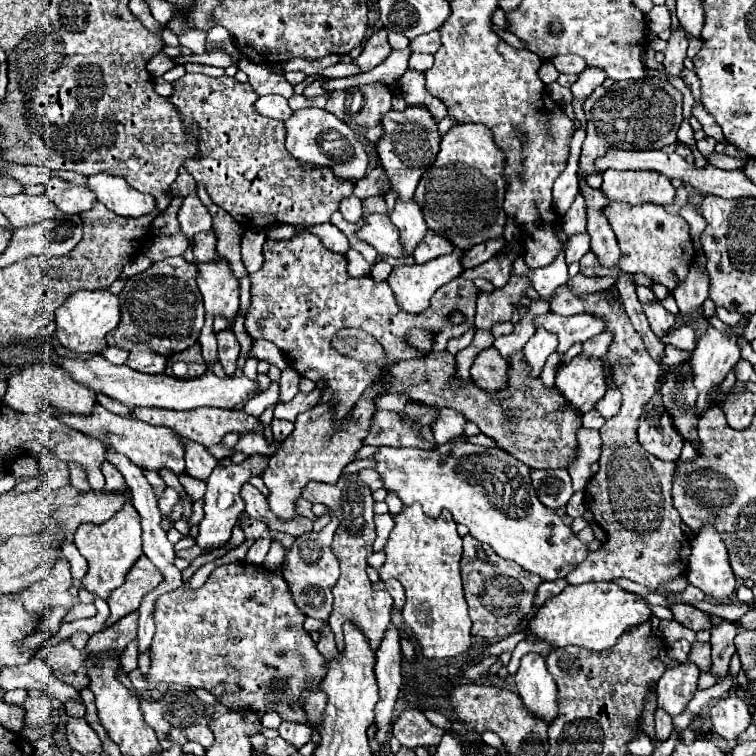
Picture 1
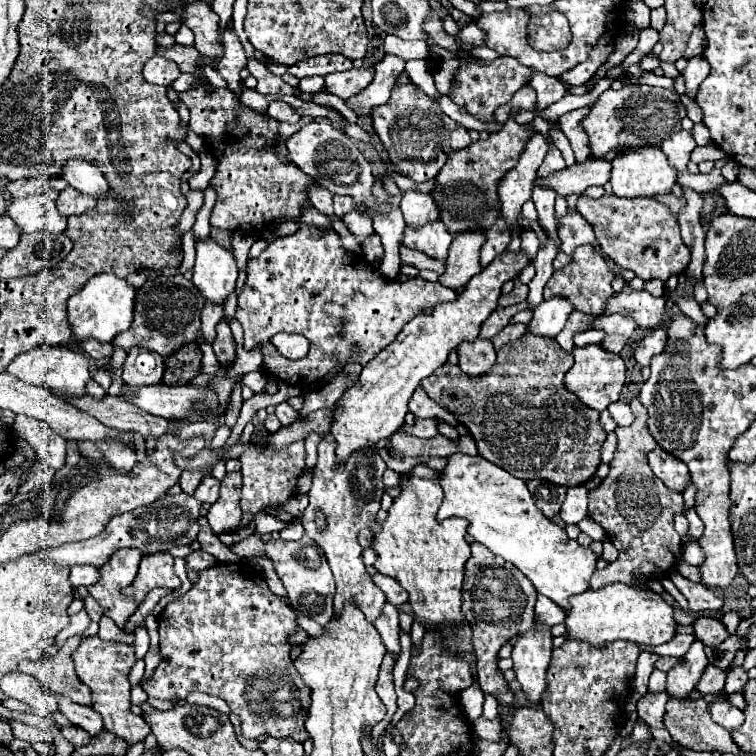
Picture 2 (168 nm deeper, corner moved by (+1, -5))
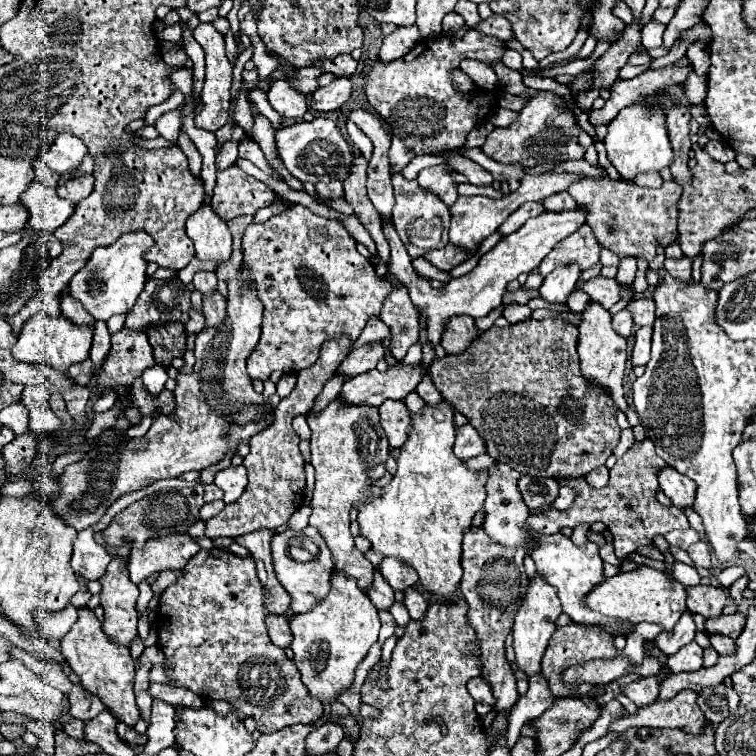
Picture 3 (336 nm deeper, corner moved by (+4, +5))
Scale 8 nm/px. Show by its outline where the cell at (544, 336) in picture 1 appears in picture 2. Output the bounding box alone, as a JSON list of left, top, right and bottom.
[529,297,573,339]

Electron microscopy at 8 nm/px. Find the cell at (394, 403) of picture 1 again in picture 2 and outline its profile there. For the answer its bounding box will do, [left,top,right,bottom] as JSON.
[409,387,459,427]

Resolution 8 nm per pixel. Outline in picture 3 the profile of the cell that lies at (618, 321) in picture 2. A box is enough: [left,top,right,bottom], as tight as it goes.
[628,297,656,327]

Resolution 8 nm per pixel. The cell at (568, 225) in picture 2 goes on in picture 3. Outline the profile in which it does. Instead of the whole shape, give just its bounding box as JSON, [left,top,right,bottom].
[544,191,578,213]

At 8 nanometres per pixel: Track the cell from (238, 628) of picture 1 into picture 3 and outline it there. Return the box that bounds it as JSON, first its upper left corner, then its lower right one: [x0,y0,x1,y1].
[156,549,324,733]

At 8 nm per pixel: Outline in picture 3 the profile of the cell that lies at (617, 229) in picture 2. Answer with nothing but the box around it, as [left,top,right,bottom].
[566,177,682,259]

